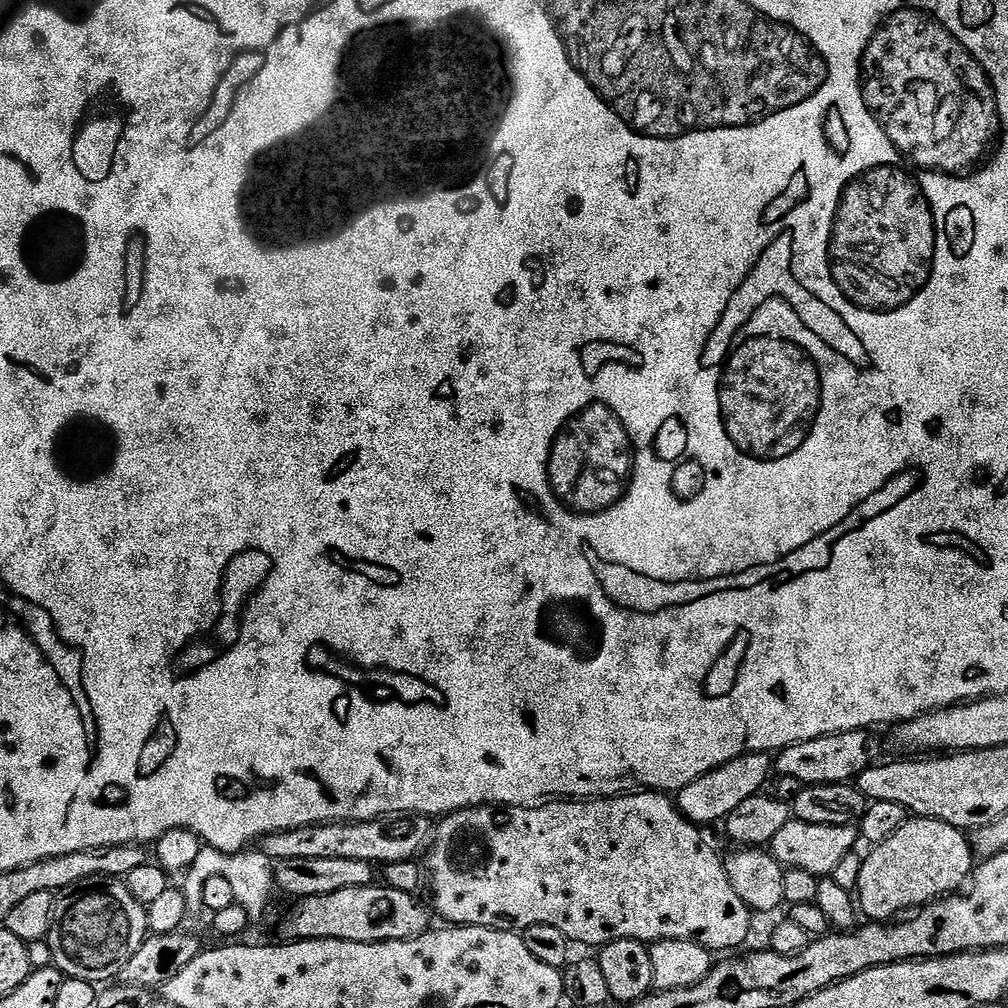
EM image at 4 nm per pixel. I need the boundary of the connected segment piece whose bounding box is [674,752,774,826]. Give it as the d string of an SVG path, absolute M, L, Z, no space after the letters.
M751 752L726 762L721 768L710 770L710 774L702 774L702 778L690 782L690 786L680 791L674 803L683 816L697 826L712 824L715 820L724 822L730 813L742 806L742 802L746 802L746 798L759 796L765 791L764 783L773 772L774 760L769 753Z

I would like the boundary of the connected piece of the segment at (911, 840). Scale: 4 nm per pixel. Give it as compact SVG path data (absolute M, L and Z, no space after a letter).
M925 816L909 818L890 834L890 838L886 838L886 842L875 845L865 858L855 888L859 911L863 915L865 912L869 921L888 922L929 900L961 891L974 871L974 848L969 837L967 840L964 836L967 835L961 829L941 820Z

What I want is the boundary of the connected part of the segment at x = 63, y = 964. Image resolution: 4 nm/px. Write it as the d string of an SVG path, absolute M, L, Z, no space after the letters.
M89 878L78 882L73 888L67 889L57 899L56 908L52 912L52 925L46 937L52 951L52 963L73 980L89 980L99 985L100 980L112 982L119 977L122 966L134 958L138 946L148 939L148 909L130 894L127 883L120 878Z

